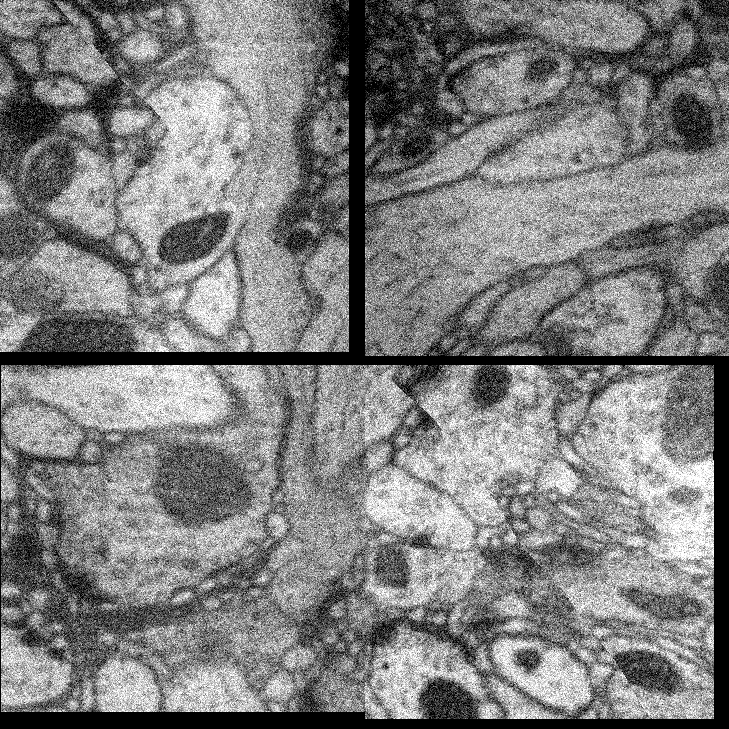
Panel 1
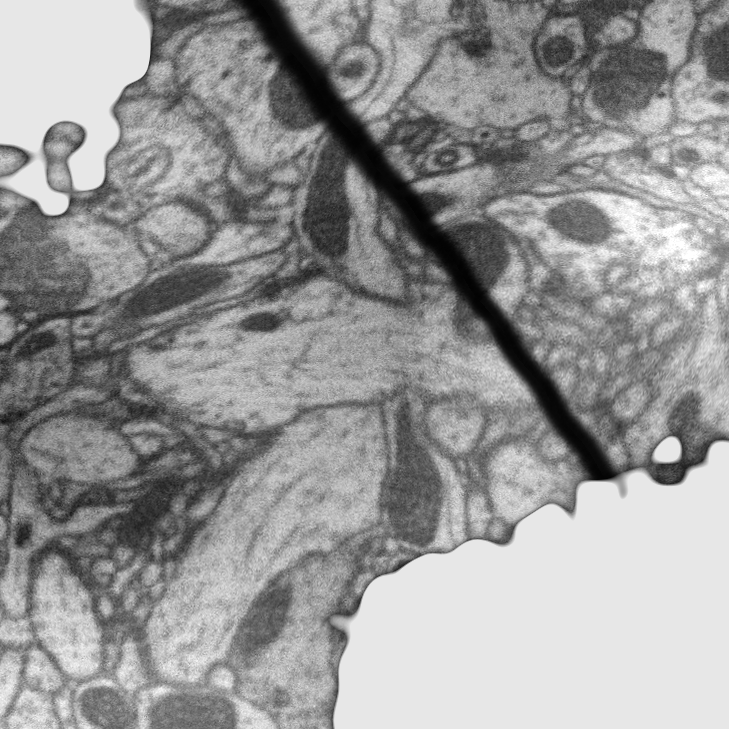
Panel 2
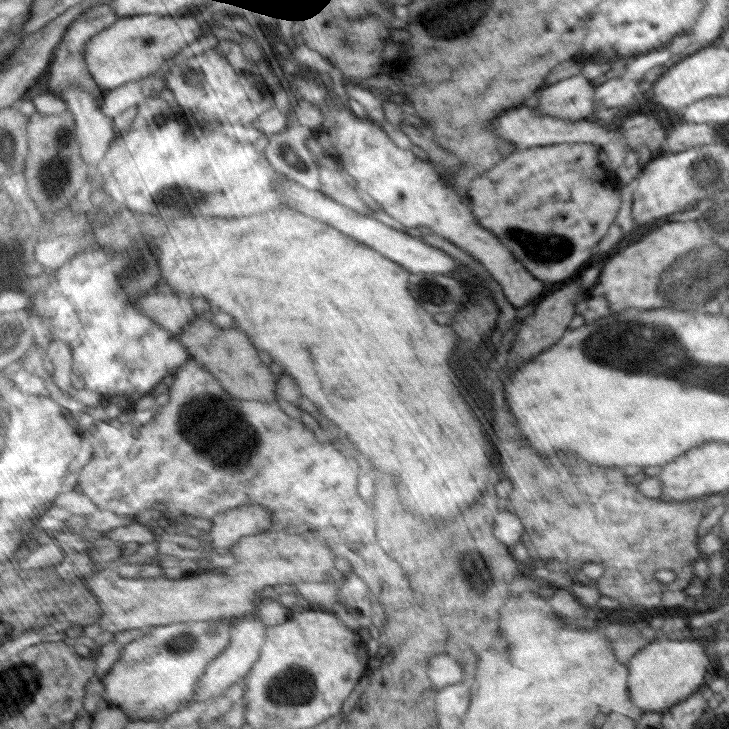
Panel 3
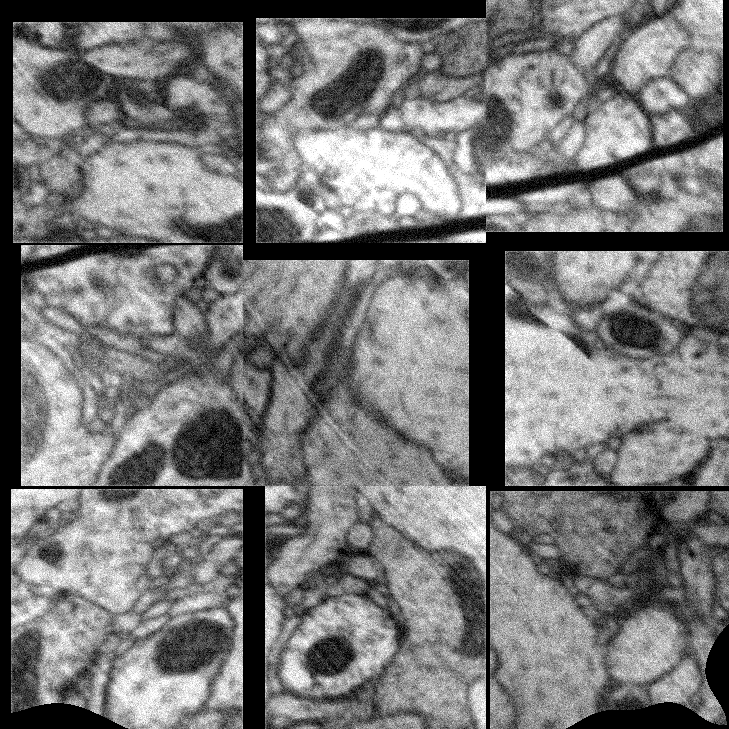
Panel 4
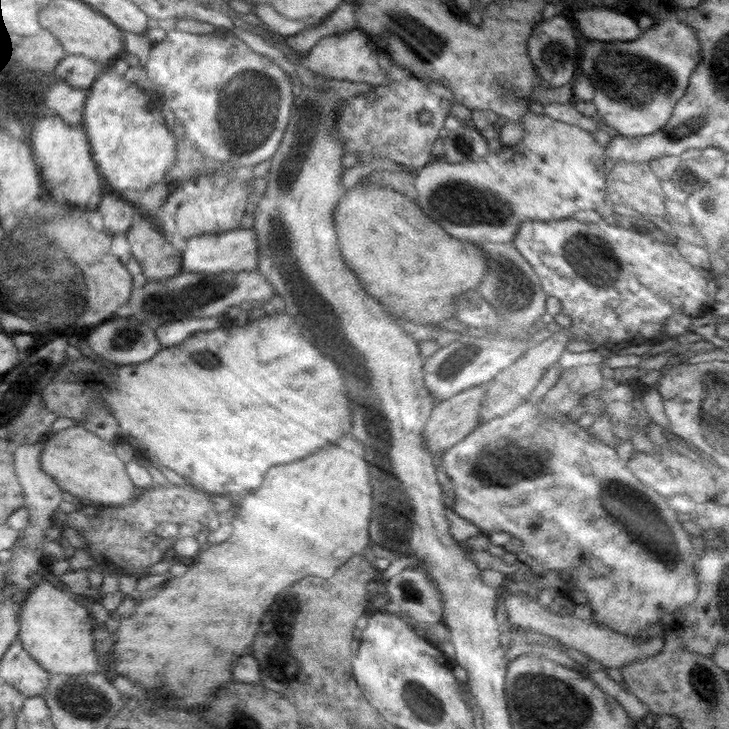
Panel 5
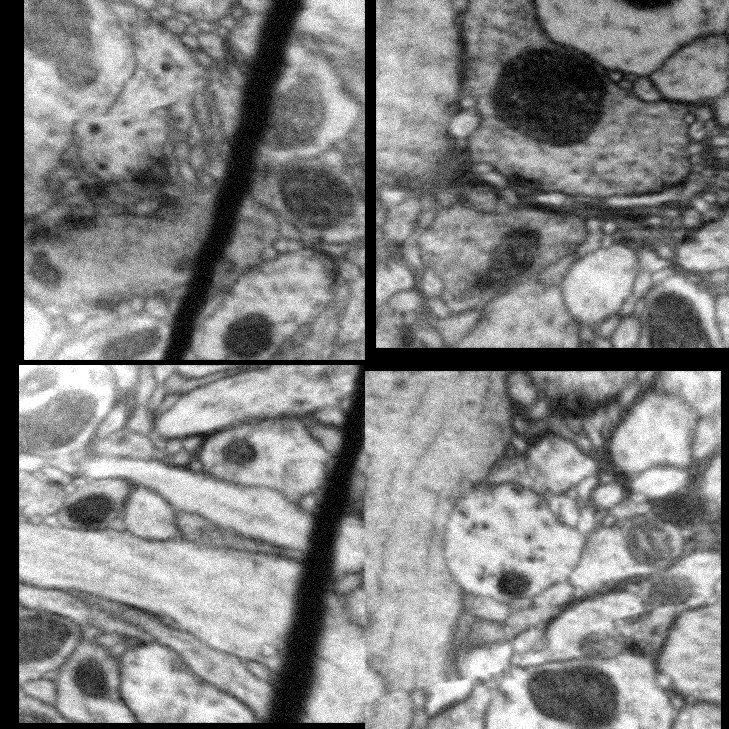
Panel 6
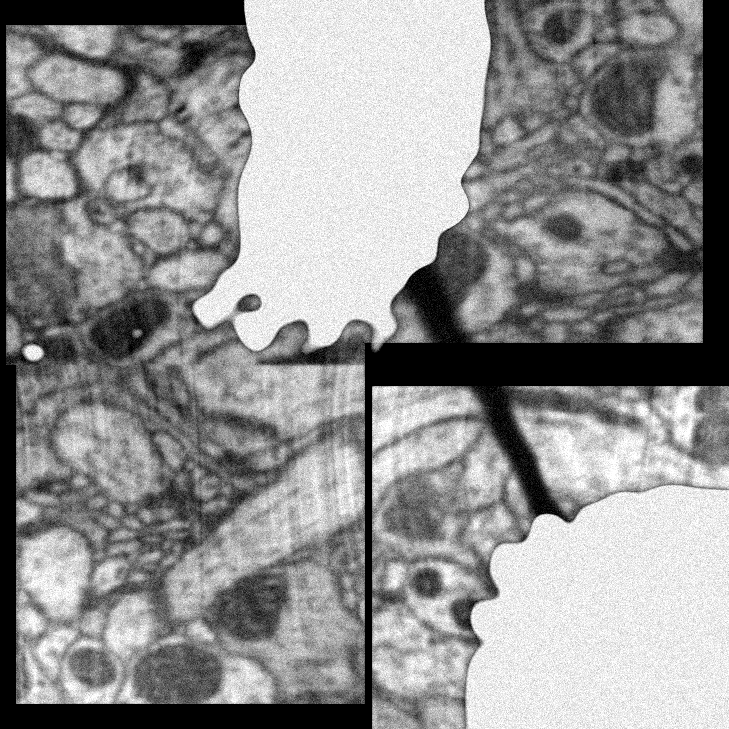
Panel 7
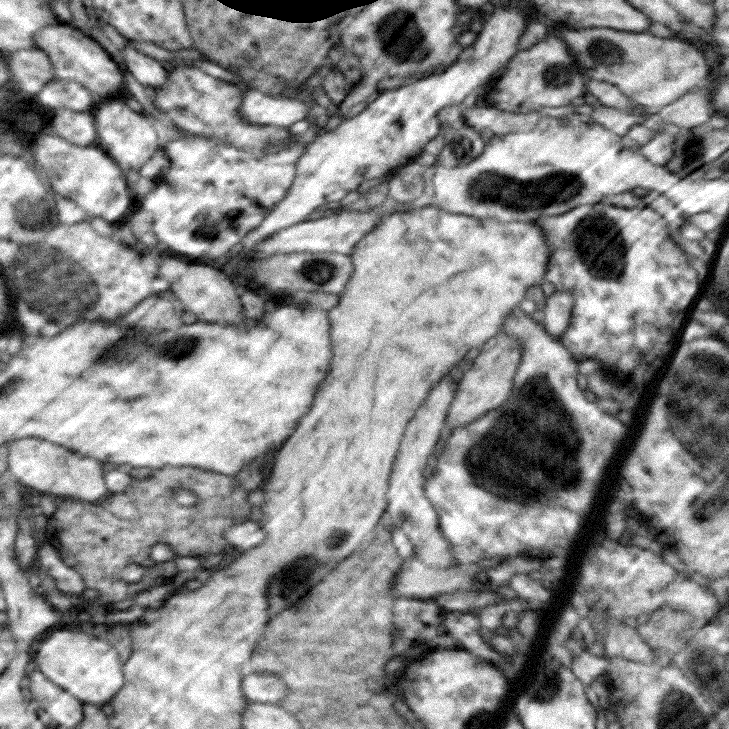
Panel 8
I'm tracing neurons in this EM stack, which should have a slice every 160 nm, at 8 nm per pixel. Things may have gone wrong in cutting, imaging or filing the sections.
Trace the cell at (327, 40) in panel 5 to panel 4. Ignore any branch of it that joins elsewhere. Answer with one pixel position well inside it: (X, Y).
(459, 115)

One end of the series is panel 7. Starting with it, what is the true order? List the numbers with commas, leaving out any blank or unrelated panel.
7, 2, 5, 4, 8, 3, 1, 6

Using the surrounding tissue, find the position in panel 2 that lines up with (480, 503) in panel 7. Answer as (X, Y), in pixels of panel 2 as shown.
(464, 515)

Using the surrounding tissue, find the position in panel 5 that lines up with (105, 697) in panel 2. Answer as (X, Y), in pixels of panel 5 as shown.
(81, 683)

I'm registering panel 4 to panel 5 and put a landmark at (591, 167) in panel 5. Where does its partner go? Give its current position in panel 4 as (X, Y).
(111, 180)

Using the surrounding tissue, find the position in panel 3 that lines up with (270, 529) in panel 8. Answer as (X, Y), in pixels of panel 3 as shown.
(497, 521)

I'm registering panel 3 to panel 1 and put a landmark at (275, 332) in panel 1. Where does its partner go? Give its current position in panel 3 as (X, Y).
(472, 331)

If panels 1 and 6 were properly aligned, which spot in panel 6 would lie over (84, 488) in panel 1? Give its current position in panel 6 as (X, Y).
(647, 125)

